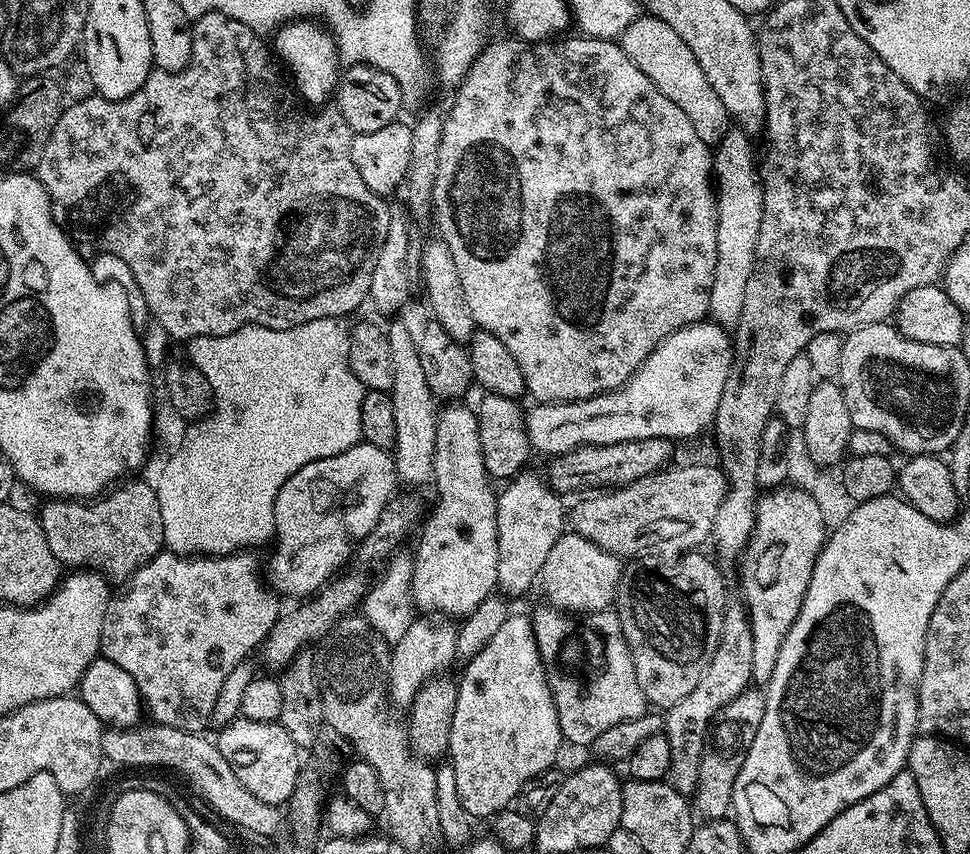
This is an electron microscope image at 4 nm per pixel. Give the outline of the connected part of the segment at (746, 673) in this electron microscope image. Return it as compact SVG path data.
M740 606L729 607L724 613L722 638L710 666L702 674L698 686L694 686L694 690L690 690L682 702L667 709L662 720L662 735L670 742L670 770L667 779L673 788L685 794L696 791L698 766L702 766L706 733L716 719L716 712L722 710L726 702L734 702L734 698L738 698L738 694L742 694L753 683L753 670L754 640L745 609Z

